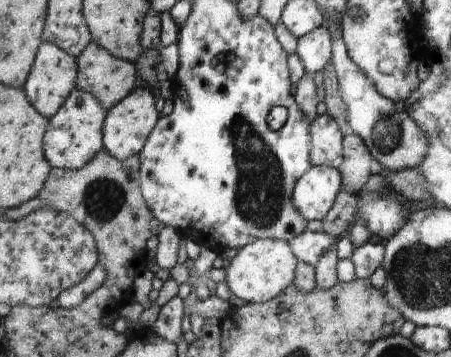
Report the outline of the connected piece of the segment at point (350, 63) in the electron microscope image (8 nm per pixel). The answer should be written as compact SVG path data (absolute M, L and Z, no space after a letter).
M328 22L326 26L332 33L332 60L337 73L341 98L347 106L347 124L353 133L365 142L371 156L380 162L384 170L401 172L419 168L428 156L428 138L420 125L405 110L397 112L395 103L382 94L360 65L349 56L347 45L341 36L340 25Z

